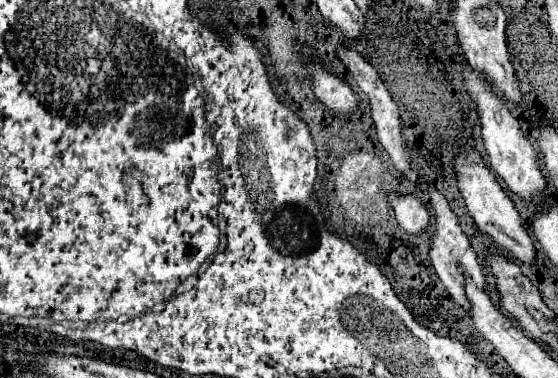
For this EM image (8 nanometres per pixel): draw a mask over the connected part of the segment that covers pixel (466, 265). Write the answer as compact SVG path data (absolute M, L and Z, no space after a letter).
M430 188L430 202L432 202L434 212L436 212L436 226L434 226L434 232L432 232L430 260L432 260L434 268L436 268L438 278L442 280L442 284L446 286L446 290L450 292L450 298L470 312L472 304L468 304L468 296L464 294L464 284L470 278L476 286L480 286L480 288L486 290L486 286L488 286L486 284L486 276L482 274L482 266L480 266L480 262L476 258L476 252L474 252L470 240L464 236L464 232L462 232L462 228L458 224L456 214L448 206L448 200L438 190Z

